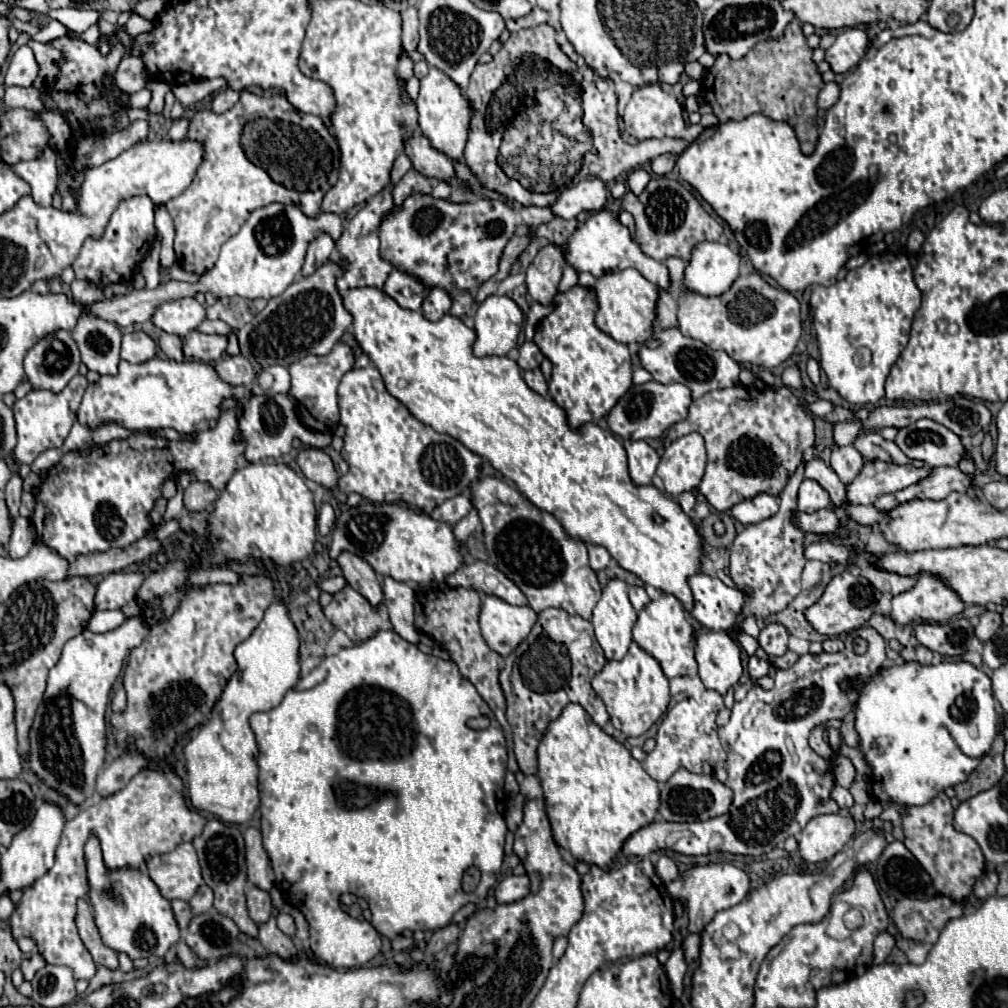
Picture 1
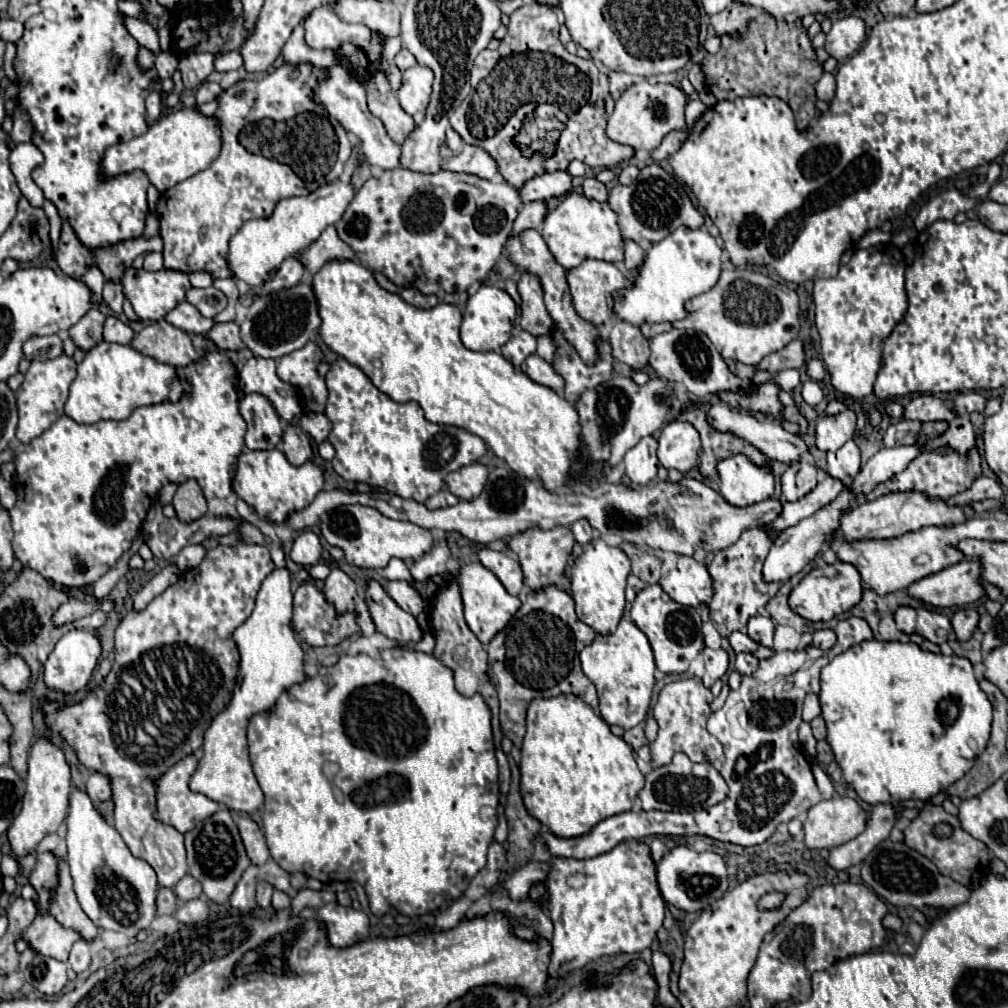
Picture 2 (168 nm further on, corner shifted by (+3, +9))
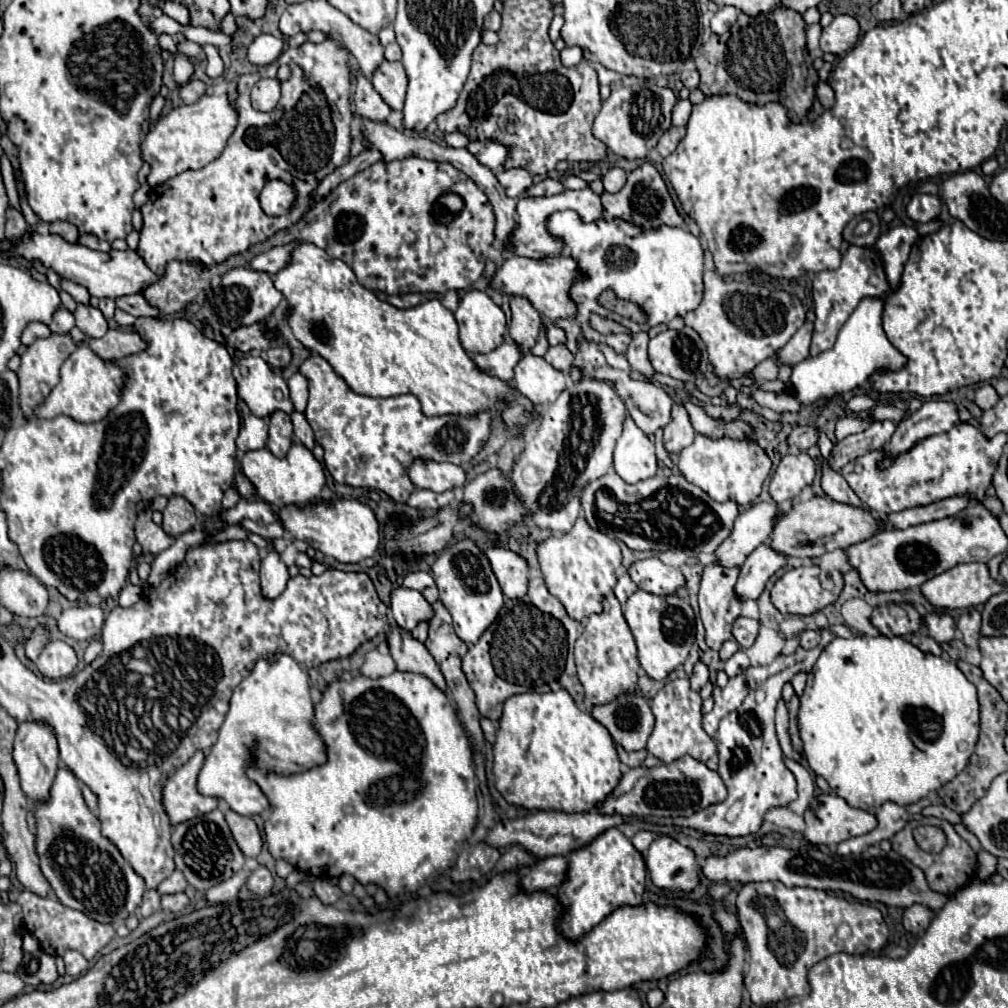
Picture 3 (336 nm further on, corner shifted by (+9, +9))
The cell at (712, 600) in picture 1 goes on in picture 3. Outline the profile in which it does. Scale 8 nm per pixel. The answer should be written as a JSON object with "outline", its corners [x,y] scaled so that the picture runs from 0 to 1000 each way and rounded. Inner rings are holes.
{"outline":[[[642,554],[630,558],[624,563],[624,569],[636,585],[652,591],[664,591],[672,587],[672,583],[682,581],[682,575],[676,569],[676,565],[658,560],[654,554]]]}

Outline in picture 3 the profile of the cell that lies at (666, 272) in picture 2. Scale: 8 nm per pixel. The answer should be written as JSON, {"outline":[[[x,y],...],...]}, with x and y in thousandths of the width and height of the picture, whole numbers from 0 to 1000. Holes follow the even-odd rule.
{"outline":[[[559,208],[559,210],[551,210],[545,220],[543,220],[543,226],[549,234],[555,234],[561,238],[563,246],[566,248],[566,254],[574,260],[576,268],[582,272],[582,276],[572,276],[568,286],[566,286],[566,296],[572,300],[574,304],[574,310],[572,310],[572,317],[576,319],[576,331],[582,335],[582,337],[592,337],[592,339],[600,339],[604,341],[606,345],[610,345],[612,349],[620,349],[624,339],[626,339],[626,333],[634,327],[644,327],[646,323],[654,321],[654,319],[666,319],[670,313],[680,313],[682,310],[689,308],[693,302],[695,302],[695,296],[697,296],[697,244],[695,244],[695,238],[691,234],[688,234],[684,228],[678,228],[678,226],[666,226],[666,224],[654,224],[654,226],[646,226],[646,228],[638,228],[638,226],[632,226],[624,220],[618,220],[618,218],[608,218],[608,220],[602,220],[602,218],[592,218],[592,220],[586,220],[586,222],[578,222],[574,212],[568,210],[568,208]],[[600,286],[606,286],[612,296],[616,298],[622,298],[622,300],[628,300],[632,302],[640,313],[642,313],[642,319],[640,321],[632,321],[620,313],[614,313],[610,310],[604,310],[602,306],[598,306],[594,300],[592,300],[592,294],[600,288]],[[592,310],[596,313],[602,313],[610,319],[614,319],[616,323],[620,323],[624,329],[620,331],[594,331],[592,327],[586,325],[584,321],[584,313]]]}

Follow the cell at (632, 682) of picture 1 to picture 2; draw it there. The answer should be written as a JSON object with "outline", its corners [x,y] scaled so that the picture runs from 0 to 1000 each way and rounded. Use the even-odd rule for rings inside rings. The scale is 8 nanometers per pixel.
{"outline":[[[618,607],[618,613],[608,629],[590,629],[590,635],[580,641],[574,651],[580,671],[592,683],[596,712],[604,720],[612,718],[618,724],[626,724],[628,720],[638,716],[644,704],[650,679],[650,653],[642,631],[624,615],[624,607]]]}

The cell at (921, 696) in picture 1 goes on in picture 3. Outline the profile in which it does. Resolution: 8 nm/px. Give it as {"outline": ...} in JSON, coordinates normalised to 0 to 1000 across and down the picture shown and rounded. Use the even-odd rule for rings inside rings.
{"outline":[[[846,631],[842,635],[828,633],[814,647],[813,655],[809,657],[807,665],[801,671],[801,681],[797,687],[797,702],[793,702],[793,724],[795,724],[795,734],[797,734],[797,750],[801,752],[803,760],[809,764],[809,768],[816,770],[822,776],[822,780],[830,786],[830,790],[834,790],[842,800],[854,802],[854,804],[872,802],[878,796],[890,796],[894,800],[900,800],[900,798],[906,798],[906,796],[918,792],[924,784],[932,784],[938,776],[943,776],[955,764],[955,760],[961,756],[961,752],[967,744],[969,732],[971,732],[969,683],[957,673],[957,669],[949,663],[949,659],[945,655],[918,649],[910,641],[906,641],[904,637],[900,637],[892,631],[888,631],[888,633]]]}

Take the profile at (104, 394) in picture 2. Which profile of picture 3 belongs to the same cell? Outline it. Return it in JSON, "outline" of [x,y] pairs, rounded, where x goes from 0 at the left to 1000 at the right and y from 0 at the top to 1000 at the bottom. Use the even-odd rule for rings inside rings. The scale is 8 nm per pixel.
{"outline":[[[78,341],[76,347],[64,357],[61,365],[61,377],[51,387],[45,401],[41,401],[35,411],[39,415],[55,415],[55,413],[68,413],[76,419],[98,419],[116,403],[120,397],[120,387],[124,387],[124,371],[120,371],[120,363],[112,363],[110,357],[96,355],[92,347],[88,347],[88,341]]]}

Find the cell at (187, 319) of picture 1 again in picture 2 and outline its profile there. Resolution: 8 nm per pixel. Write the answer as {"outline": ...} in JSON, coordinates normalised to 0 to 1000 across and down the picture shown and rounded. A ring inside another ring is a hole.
{"outline":[[[124,266],[120,272],[120,284],[124,296],[130,300],[134,312],[140,317],[160,317],[170,306],[174,306],[176,300],[184,298],[184,290],[189,286],[188,274],[178,272],[174,268],[158,268],[158,270],[146,270],[144,266]]]}

